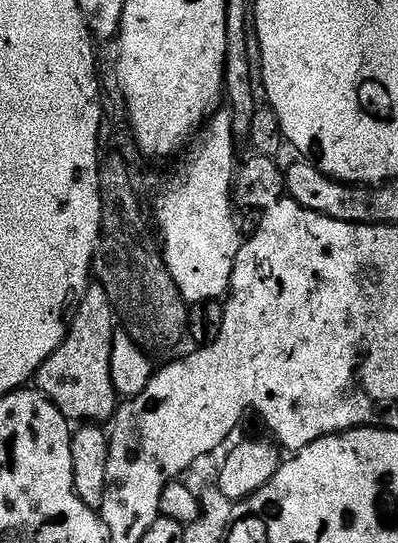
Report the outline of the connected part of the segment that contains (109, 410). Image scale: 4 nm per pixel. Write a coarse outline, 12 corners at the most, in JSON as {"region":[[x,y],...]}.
{"region":[[83,302],[35,384],[70,422],[112,421],[115,313]]}

